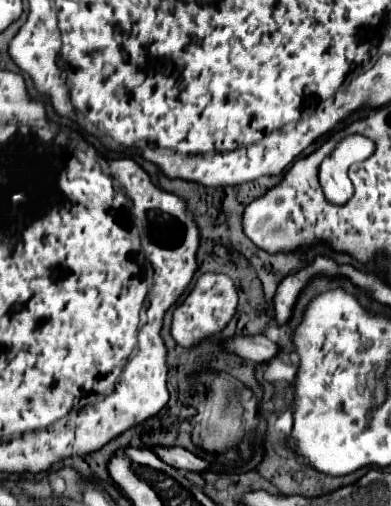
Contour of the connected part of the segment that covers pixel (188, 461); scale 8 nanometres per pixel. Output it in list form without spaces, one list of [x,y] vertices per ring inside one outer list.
[[[154,447],[154,451],[158,453],[160,459],[164,459],[166,463],[180,467],[182,471],[198,471],[204,473],[210,469],[210,463],[182,447]]]

